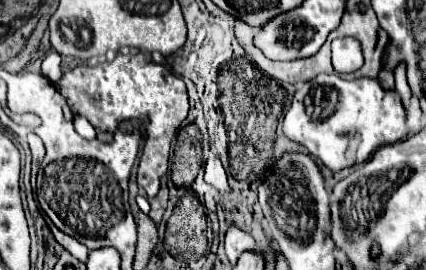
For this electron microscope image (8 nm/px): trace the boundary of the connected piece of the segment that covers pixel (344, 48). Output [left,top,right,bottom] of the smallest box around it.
[331,37,364,74]

